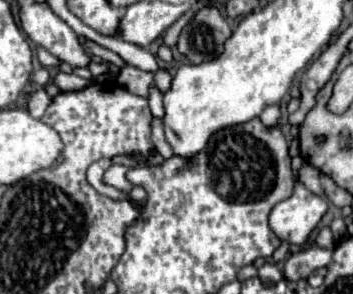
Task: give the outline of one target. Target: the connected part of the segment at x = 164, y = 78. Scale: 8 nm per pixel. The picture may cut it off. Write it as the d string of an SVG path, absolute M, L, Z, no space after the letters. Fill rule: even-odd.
M157 70L155 72L155 78L153 78L153 82L155 82L155 86L161 90L161 92L167 92L169 90L169 84L171 84L171 74L167 72L167 70Z

